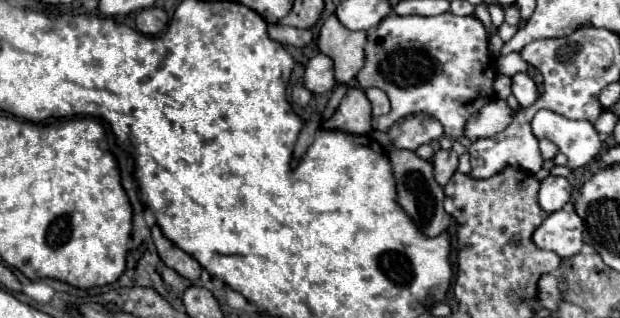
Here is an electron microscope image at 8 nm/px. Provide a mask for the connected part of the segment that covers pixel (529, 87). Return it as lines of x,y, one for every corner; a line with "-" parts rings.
515,74
513,78
511,78
511,92
513,92
513,96
517,98
517,102
525,108
525,106
531,106
535,100
537,100
537,86
535,86
535,82
527,76
527,74

